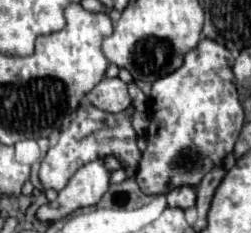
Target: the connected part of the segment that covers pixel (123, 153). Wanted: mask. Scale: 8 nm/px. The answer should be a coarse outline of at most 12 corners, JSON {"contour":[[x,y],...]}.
{"contour":[[89,101],[49,147],[43,189],[61,191],[79,167],[119,157],[129,177],[141,153],[131,109]]}

